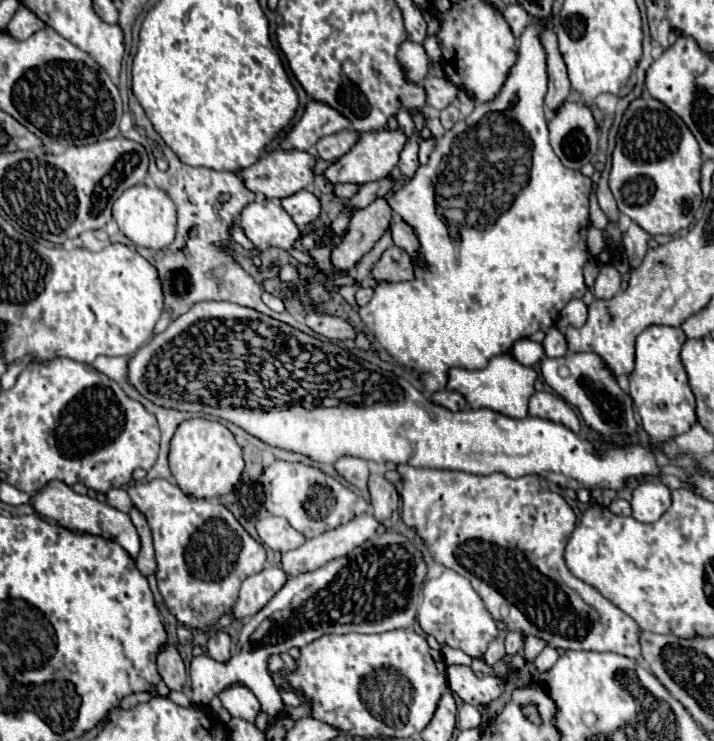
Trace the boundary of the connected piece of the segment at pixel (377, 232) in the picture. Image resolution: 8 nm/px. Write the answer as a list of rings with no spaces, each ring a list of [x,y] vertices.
[[[373,200],[373,204],[357,210],[349,222],[349,230],[343,242],[331,252],[331,262],[337,270],[353,270],[363,254],[367,254],[375,242],[389,228],[393,210],[387,200]]]

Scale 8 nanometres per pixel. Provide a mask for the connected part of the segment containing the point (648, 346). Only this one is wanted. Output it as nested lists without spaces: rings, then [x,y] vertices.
[[[649,326],[637,336],[635,366],[629,374],[629,394],[633,396],[635,410],[641,416],[643,430],[651,436],[653,452],[659,452],[659,446],[665,440],[685,434],[697,422],[695,396],[689,388],[687,374],[679,358],[685,340],[687,336],[681,328],[669,326]]]

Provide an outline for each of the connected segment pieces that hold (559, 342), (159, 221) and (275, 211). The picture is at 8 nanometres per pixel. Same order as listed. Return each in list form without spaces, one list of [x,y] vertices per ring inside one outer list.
[[[553,326],[545,332],[545,338],[543,338],[543,350],[547,356],[555,358],[555,356],[565,356],[567,354],[567,340],[565,340],[565,334]]]
[[[137,184],[129,190],[125,190],[113,204],[113,218],[119,226],[119,230],[135,244],[151,250],[161,250],[175,238],[177,228],[177,216],[175,216],[175,204],[169,200],[169,196],[159,188],[149,188],[145,184]]]
[[[251,202],[241,210],[239,224],[245,236],[253,242],[255,252],[253,262],[261,270],[260,254],[263,250],[275,246],[283,250],[291,250],[293,242],[299,238],[299,228],[293,224],[291,216],[275,202]]]

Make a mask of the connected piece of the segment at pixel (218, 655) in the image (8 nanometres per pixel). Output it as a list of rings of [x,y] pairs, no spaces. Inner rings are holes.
[[[219,630],[217,634],[213,634],[207,642],[207,654],[217,660],[217,662],[225,662],[231,658],[231,652],[229,652],[229,646],[231,646],[231,640],[229,640],[229,634],[225,630]]]

